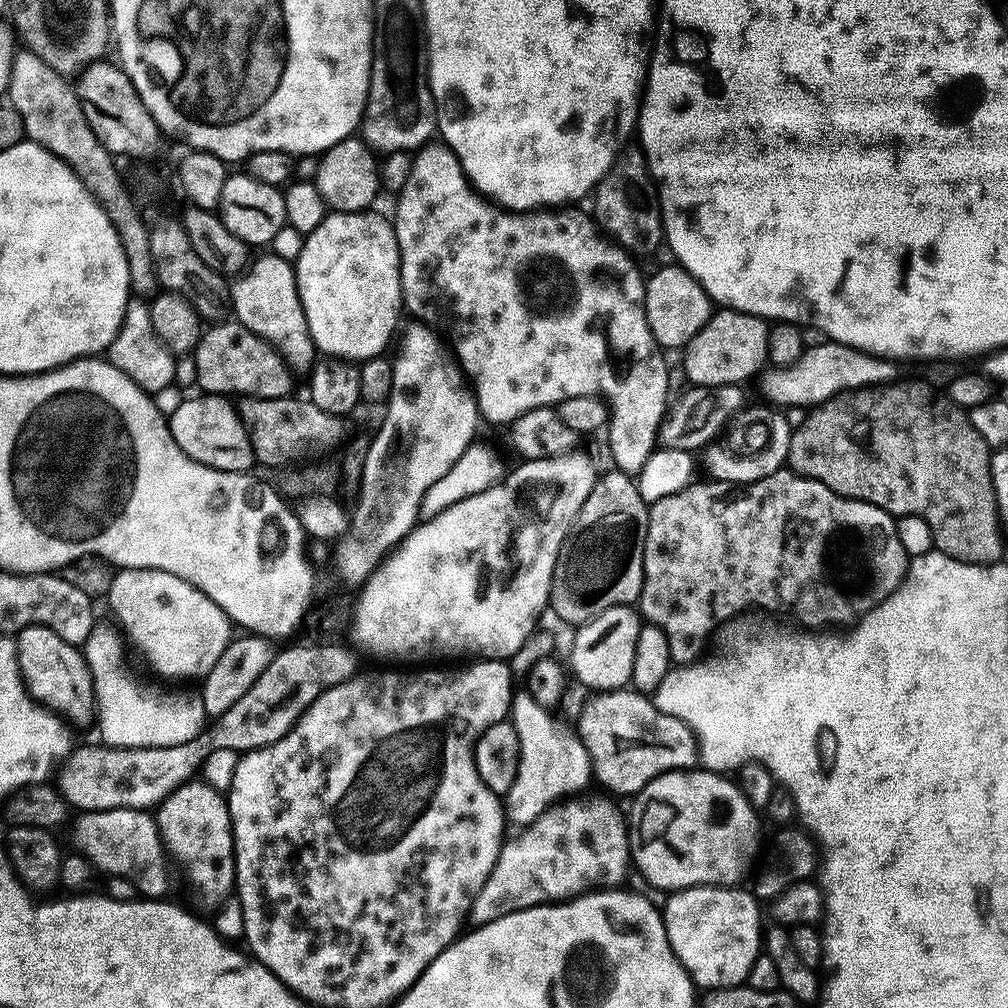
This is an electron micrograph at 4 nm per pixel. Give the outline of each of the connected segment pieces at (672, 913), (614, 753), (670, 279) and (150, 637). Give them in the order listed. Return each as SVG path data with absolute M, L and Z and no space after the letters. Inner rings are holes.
M705 886L703 888L681 888L662 904L664 929L670 946L679 958L681 966L692 978L693 985L704 990L735 988L743 985L750 974L750 966L762 952L762 927L760 928L760 908L751 891L743 892L740 886Z
M635 690L600 692L580 712L578 735L592 760L592 770L597 781L601 780L612 792L631 797L641 792L654 778L664 772L692 770L698 764L698 745L692 731L678 718L659 712L647 695Z
M657 267L654 272L652 277L647 277L644 286L644 317L650 326L650 334L661 349L683 349L712 317L713 301L703 286L684 268Z
M157 568L117 571L106 603L160 676L203 678L234 638L232 621L209 596L190 582Z

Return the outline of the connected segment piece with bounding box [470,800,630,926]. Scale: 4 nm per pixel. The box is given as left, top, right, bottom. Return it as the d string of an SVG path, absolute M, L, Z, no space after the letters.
M596 800L590 804L568 802L553 806L540 816L522 836L516 836L500 849L494 870L486 878L482 890L474 898L470 920L473 925L489 924L511 912L537 908L539 904L563 902L583 894L597 886L616 886L630 872L628 826L625 817L608 800Z

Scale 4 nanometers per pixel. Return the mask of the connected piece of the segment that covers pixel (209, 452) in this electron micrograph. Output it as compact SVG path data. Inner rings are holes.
M200 394L197 400L186 398L170 418L174 442L191 460L223 472L248 472L254 464L249 434L237 409L220 394Z

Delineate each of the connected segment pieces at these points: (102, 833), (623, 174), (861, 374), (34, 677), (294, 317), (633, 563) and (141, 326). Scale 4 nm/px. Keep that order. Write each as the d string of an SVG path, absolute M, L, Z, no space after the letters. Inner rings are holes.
M111 808L105 812L80 812L77 815L76 820L76 844L78 847L79 855L85 856L91 864L96 867L101 873L107 874L109 876L121 876L130 881L131 884L136 887L137 893L144 898L164 898L169 894L168 887L172 884L172 872L168 869L168 864L170 865L169 857L166 855L166 849L164 846L164 841L160 838L160 829L156 827L156 821L147 811L138 808Z
M628 146L621 151L611 170L596 185L591 200L592 208L596 211L595 223L601 229L604 227L613 236L611 239L633 257L644 255L647 257L662 241L658 196L648 171L648 162L639 147Z
M823 342L817 348L809 347L798 363L788 368L773 367L765 371L764 392L776 404L808 404L815 406L841 392L855 392L858 388L874 388L891 384L897 379L897 361L892 358L873 356L845 344Z
M31 624L30 627L22 629L15 637L15 642L16 657L20 663L20 677L34 700L66 718L77 716L80 720L88 720L94 716L97 707L96 691L92 688L92 672L88 669L88 661L85 660L83 651L77 645L67 644L62 638L58 638L58 634L54 634L54 630L37 624Z
M265 254L256 261L253 259L233 280L236 281L232 284L231 315L242 326L275 345L289 365L311 365L317 359L318 349L312 340L298 294L295 267L287 260Z
M611 470L599 477L582 502L554 562L552 585L548 591L550 612L568 626L579 626L592 620L602 610L614 606L635 605L640 598L644 581L644 547L648 529L649 505L636 489L636 480L619 470Z
M144 298L129 299L118 334L106 349L106 359L109 364L122 370L122 374L126 374L126 378L130 378L130 382L137 384L143 392L154 394L177 379L177 357L164 345L162 338L158 338L154 322L150 322L148 305L149 301Z

